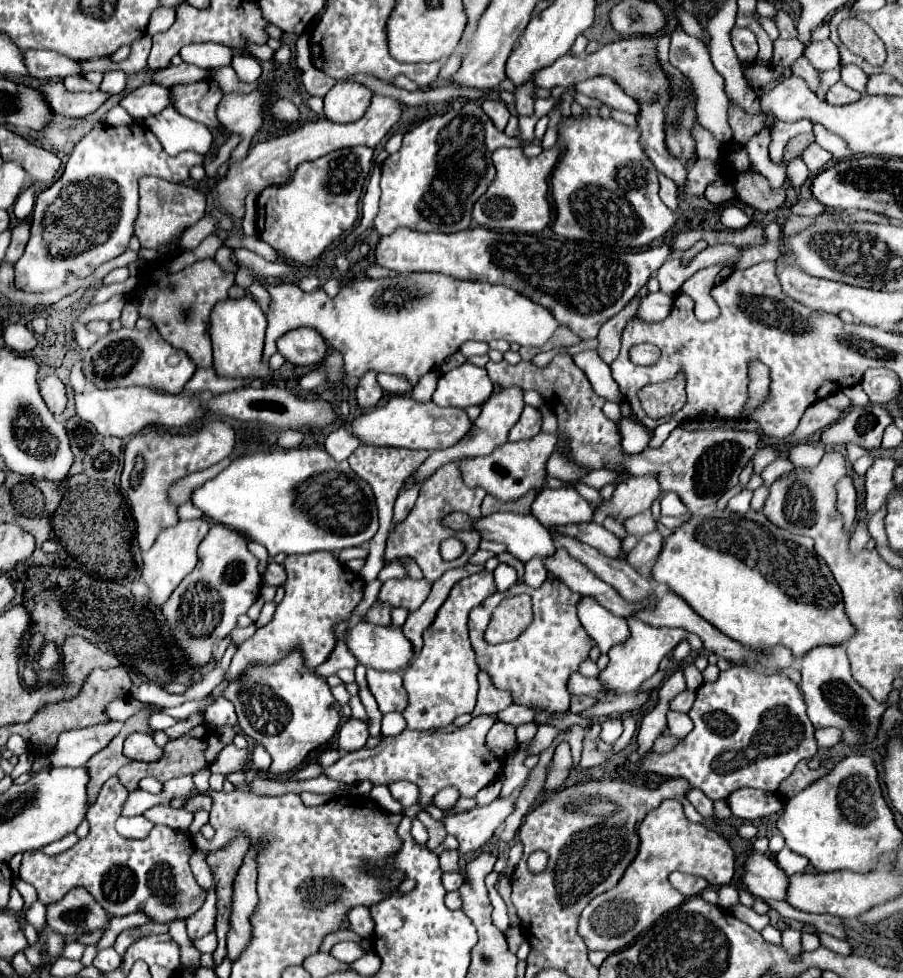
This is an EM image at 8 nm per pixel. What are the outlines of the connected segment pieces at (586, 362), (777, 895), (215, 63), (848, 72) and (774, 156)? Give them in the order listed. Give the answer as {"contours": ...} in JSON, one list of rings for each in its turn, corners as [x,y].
{"contours":[[[[595,350],[584,351],[573,356],[574,363],[586,373],[594,391],[606,401],[620,403],[622,395],[612,379],[610,367],[600,359]]],[[[752,851],[744,861],[742,873],[744,887],[760,899],[784,899],[788,879],[786,873],[774,863],[772,857]]],[[[202,43],[202,45],[186,45],[180,51],[180,57],[196,67],[202,69],[216,69],[222,65],[230,65],[230,57],[232,57],[232,49],[218,45],[218,43]]],[[[844,65],[844,67],[840,69],[840,73],[842,73],[842,83],[844,83],[844,85],[848,85],[848,87],[860,91],[860,93],[864,93],[868,75],[866,75],[860,67],[856,67],[856,65]]],[[[778,121],[774,127],[772,127],[772,141],[770,141],[770,159],[778,165],[784,163],[784,147],[786,143],[800,135],[800,133],[810,133],[812,131],[812,123],[810,121],[796,121],[796,123],[782,123]]]]}

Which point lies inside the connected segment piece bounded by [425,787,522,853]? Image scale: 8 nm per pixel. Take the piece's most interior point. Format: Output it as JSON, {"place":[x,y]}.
{"place":[472,829]}

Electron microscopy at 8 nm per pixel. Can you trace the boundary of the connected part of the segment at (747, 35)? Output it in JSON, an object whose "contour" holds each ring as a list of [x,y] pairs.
{"contour":[[[732,29],[732,45],[736,49],[736,55],[742,63],[752,63],[758,55],[758,41],[756,35],[750,29]]]}

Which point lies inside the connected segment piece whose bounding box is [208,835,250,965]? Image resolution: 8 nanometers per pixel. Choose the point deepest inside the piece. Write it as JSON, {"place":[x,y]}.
{"place":[224,864]}

